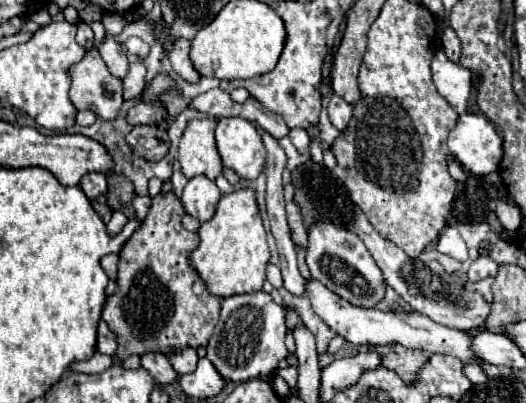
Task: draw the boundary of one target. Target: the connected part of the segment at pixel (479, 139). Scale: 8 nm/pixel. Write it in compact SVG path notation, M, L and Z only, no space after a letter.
M461 114L447 144L449 154L475 176L495 172L503 158L501 136L483 114Z

